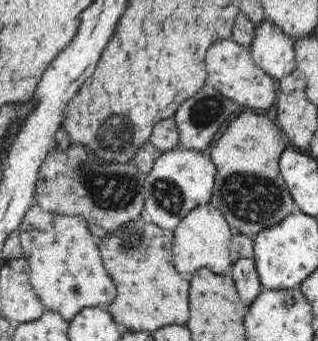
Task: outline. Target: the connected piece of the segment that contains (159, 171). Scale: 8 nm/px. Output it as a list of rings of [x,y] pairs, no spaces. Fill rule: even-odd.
[[[180,146],[174,150],[162,152],[157,158],[152,171],[148,173],[144,219],[172,233],[181,219],[199,205],[210,204],[216,183],[216,164],[211,157],[202,152],[185,150]]]

